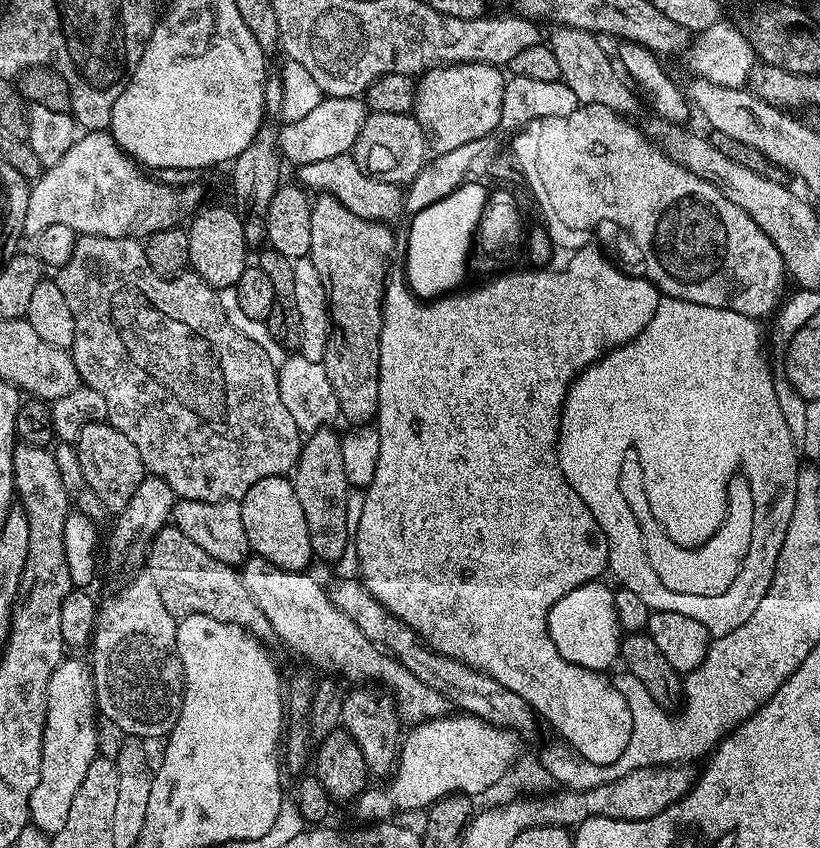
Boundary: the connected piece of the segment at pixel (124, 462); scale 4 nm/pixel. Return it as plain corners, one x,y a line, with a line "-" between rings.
107,422
103,424
91,424
82,426
82,434
74,441
74,447
78,454
80,469
88,488
98,498
101,509
119,514
130,502
134,490
138,490
138,482
142,482
146,475
146,469
142,458
138,454
138,446

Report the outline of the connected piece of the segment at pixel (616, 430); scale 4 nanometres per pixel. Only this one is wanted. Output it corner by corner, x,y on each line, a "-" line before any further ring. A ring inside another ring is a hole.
664,296
658,302
658,310
654,310
654,318
650,318
642,334
638,334
620,348
613,348
573,380
564,399
564,407
560,409
560,439
556,442
558,466
578,498
586,502
590,514
594,514
594,522
598,522
602,534
606,534
607,571
610,576
612,572
613,578
617,580
615,583
633,592
641,602
646,602
648,608
652,604
672,604
670,596
654,592
652,584
644,576
648,568
652,568
652,576
660,580
660,585
676,596
689,596
702,602
708,602
708,597
670,588
660,573
656,572
651,556
648,555
648,560
644,560
644,548
640,548
639,524
632,517
632,510
626,507
626,500
620,500
620,492
616,492
616,468
620,468
620,463
614,457
615,443
609,441
616,440
618,448
627,448
628,440
636,440
636,444
640,444
640,456
644,456
644,472
648,472
648,480
652,480
651,504
652,508
656,508
656,516
660,516
660,521
664,520
664,528
668,528
668,532
672,532
676,540
701,540
705,544
723,522
720,517
720,508
724,508
724,504
720,504
720,484
724,484
724,476
728,476
728,472
748,472
748,468
744,468
744,460
736,460
736,464
732,464
732,446
736,446
736,436
740,444
742,430
736,422
748,420
748,424
754,426
756,462
764,462
764,472
768,474
768,492
766,488
762,490
764,494
760,494
760,508
764,510
762,518
770,516
770,528
760,527
760,534
766,534
766,538
770,540
762,540
766,542
764,554
750,554
752,538
756,537
755,530
751,530
743,561
737,567
735,576
730,579
732,588
710,602
714,606
718,606
720,602
720,612
692,612
692,618
702,622
712,638
730,634
730,630
738,630
738,626
742,626
742,622
746,622
746,618
750,618
750,614
758,610
758,602
766,598
766,590
770,590
770,582
774,578
774,566
778,566
778,554
782,554
782,538
786,534
786,526
790,526
790,514
794,514
794,498
798,494
798,444
792,440
790,429
782,418
781,407
778,406
776,380
768,369
767,358
764,357
764,336
760,333
760,324
761,321
755,316
-
628,411
643,413
648,416
649,422
642,423
638,430
630,430
-
722,414
744,414
748,418
730,418
728,424
728,418
724,418
-
749,554
752,555
750,562
754,562
754,572
750,570
750,578
740,578

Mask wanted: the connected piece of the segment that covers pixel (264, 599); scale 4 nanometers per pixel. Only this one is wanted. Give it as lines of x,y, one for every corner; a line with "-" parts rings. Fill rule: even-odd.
252,554
244,561
239,574
246,590
250,590
250,598
254,598
262,614
266,614
275,637
309,660
306,662
313,669
321,668
324,671
321,673
335,674
345,681
356,680
352,682
389,688
384,690
390,693
396,715
405,725
415,726
425,720
449,715
449,700
438,694
433,686
426,686
426,682
416,678
402,662
365,636
354,622
350,622
350,618
346,618
346,614
342,614
342,610
338,610
338,606
334,606
325,587
308,576
307,571
287,572
266,562
266,558

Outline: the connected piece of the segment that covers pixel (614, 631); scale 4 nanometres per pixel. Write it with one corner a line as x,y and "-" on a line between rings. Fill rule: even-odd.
595,580
584,583
576,587
568,594
563,595
551,607
547,618
548,633
551,640
555,642
555,648
567,661
574,665
580,665
584,669
594,669
596,671
607,671
614,662
617,663
620,654
620,641
622,639
622,629
617,618
617,604
615,591
608,588
605,581

